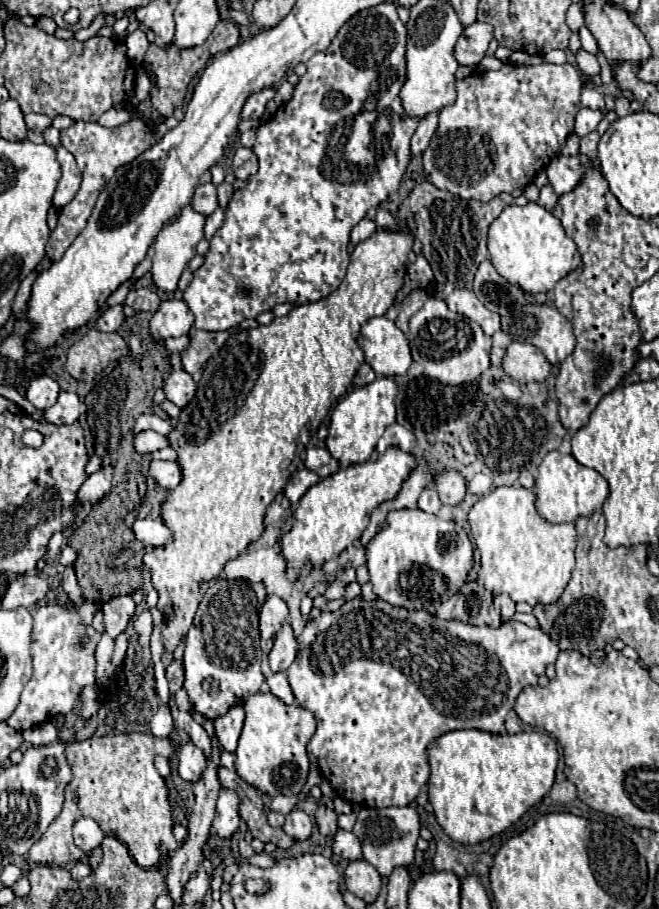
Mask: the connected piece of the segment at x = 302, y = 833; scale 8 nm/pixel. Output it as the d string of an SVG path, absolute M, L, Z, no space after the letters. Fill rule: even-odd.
M293 809L291 813L285 815L283 831L287 835L291 835L293 839L297 839L297 841L305 841L311 835L311 819L309 819L309 815L299 811L299 809Z

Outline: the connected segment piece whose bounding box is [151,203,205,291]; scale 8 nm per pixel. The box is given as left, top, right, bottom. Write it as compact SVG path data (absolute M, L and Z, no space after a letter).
M189 203L187 207L183 207L183 211L177 215L177 219L173 223L169 223L167 227L163 227L155 239L155 257L153 257L153 281L161 291L175 291L177 289L177 281L183 273L183 269L187 267L187 263L193 259L193 255L197 253L197 243L203 239L203 227L205 227L205 215L199 215L193 205Z

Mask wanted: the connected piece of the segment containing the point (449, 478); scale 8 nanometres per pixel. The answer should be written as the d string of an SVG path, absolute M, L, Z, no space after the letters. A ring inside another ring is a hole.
M445 471L441 477L437 477L437 493L441 497L443 505L459 505L465 497L465 479L455 471Z

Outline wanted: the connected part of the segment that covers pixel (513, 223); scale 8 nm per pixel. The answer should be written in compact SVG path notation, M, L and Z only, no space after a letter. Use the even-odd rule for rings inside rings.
M537 203L523 207L509 205L489 227L491 263L509 283L519 285L527 293L549 293L573 269L581 265L575 241L565 235L561 221Z

